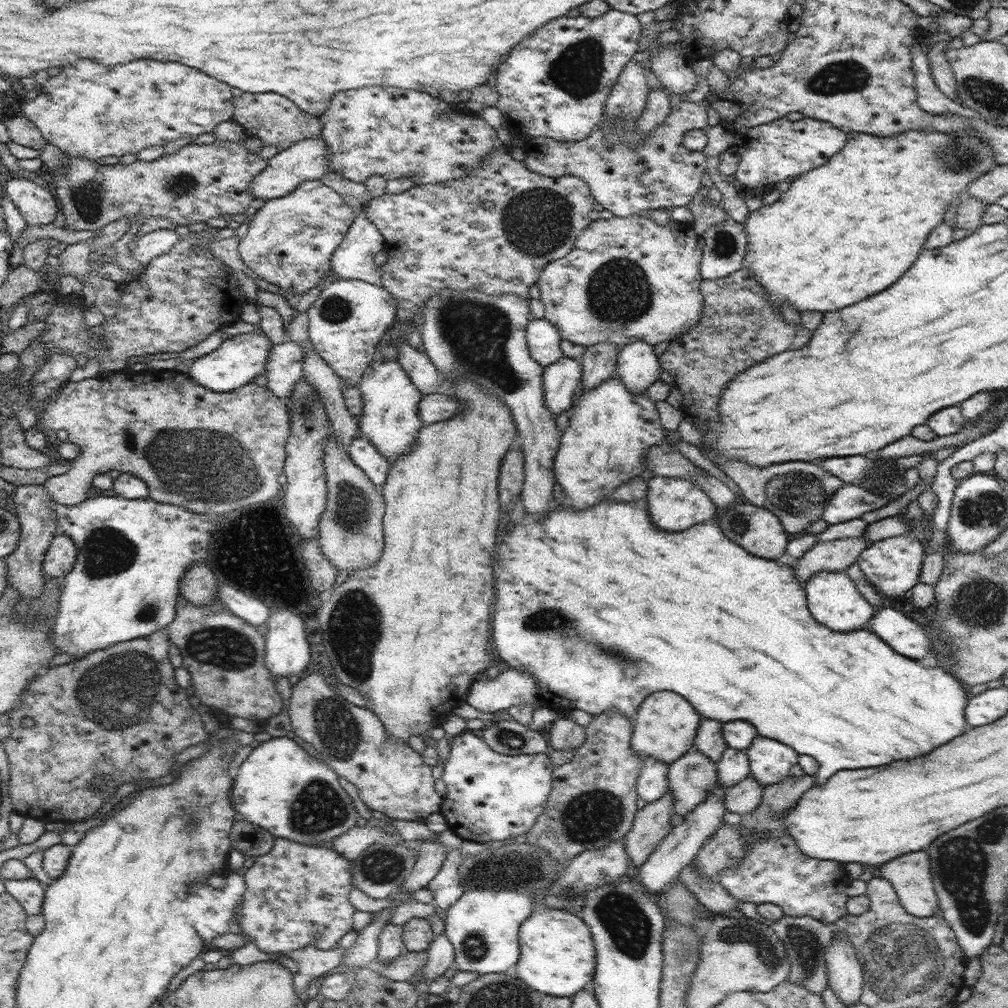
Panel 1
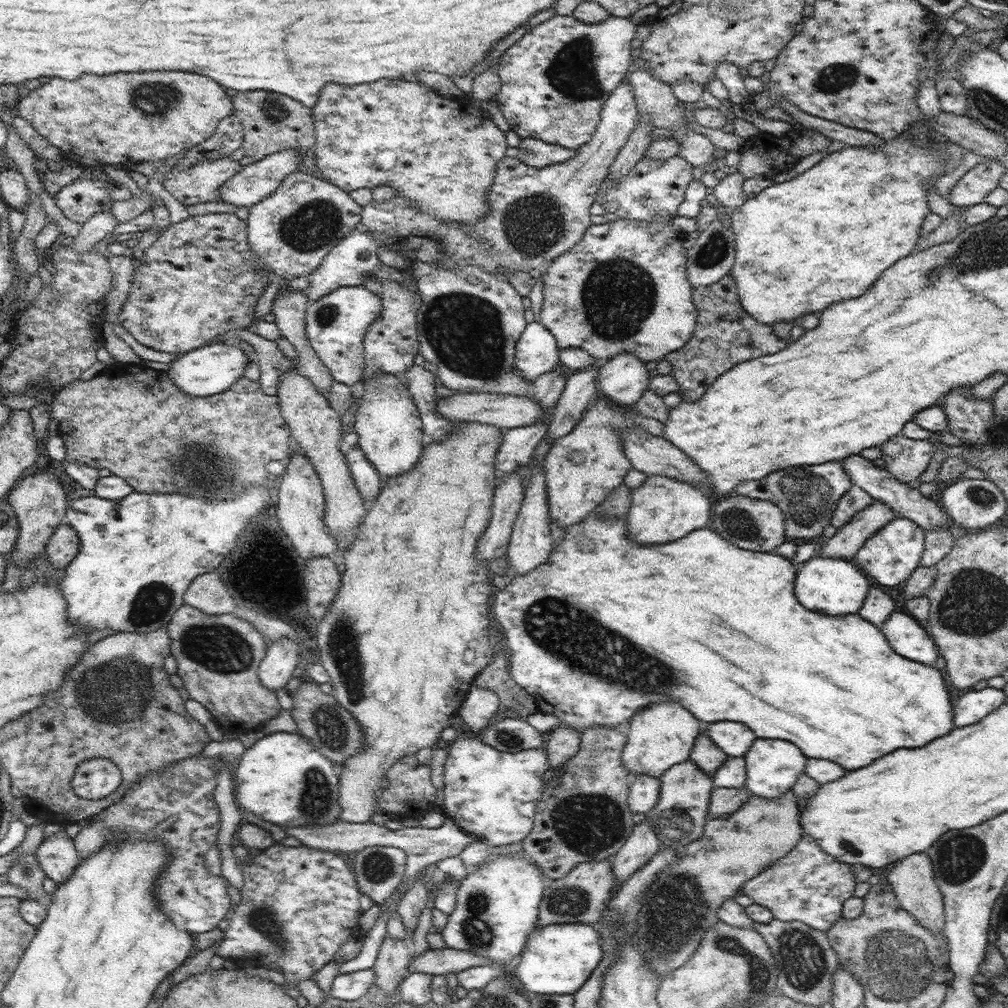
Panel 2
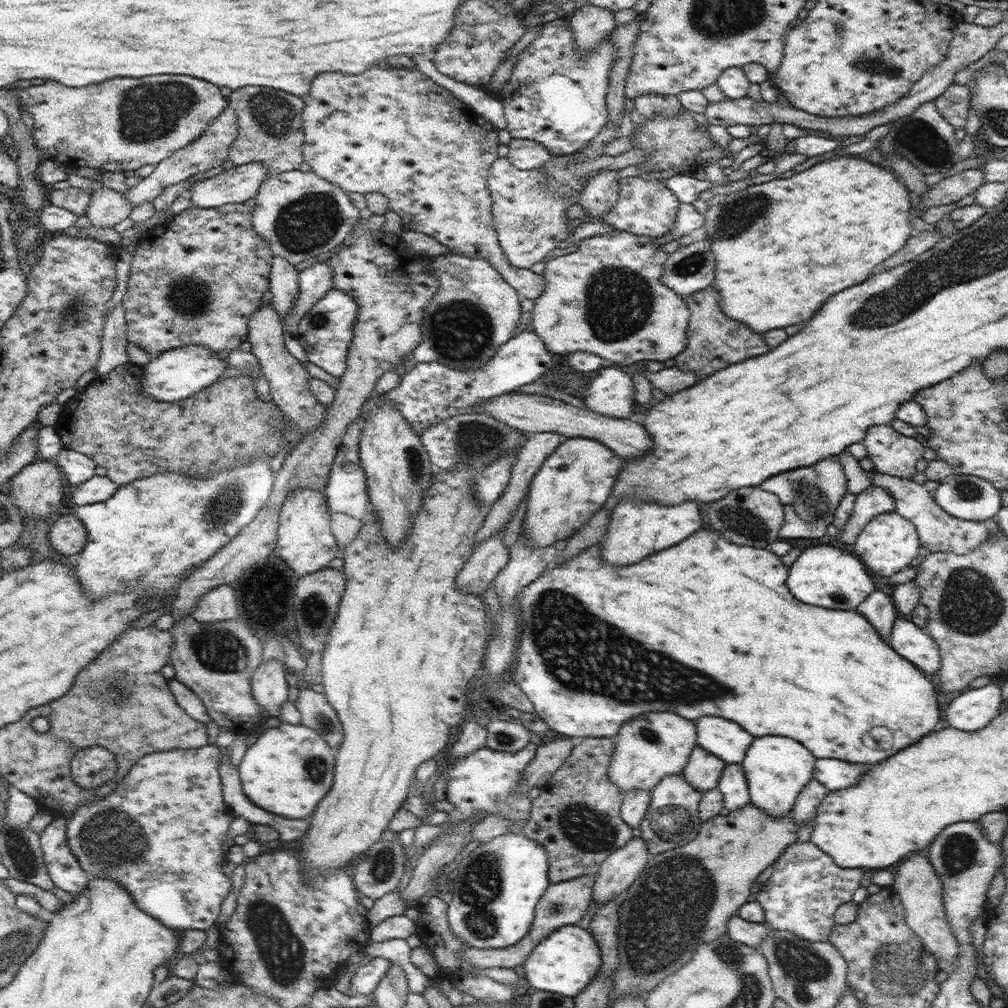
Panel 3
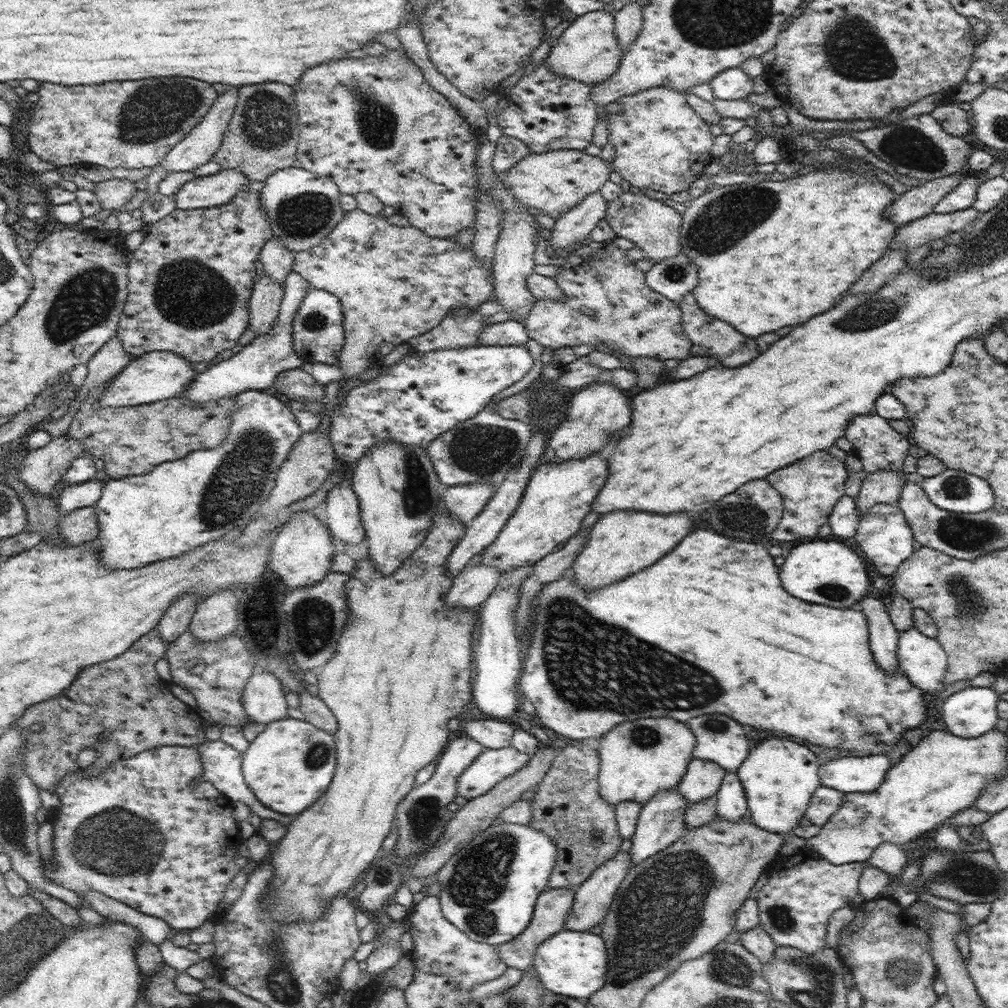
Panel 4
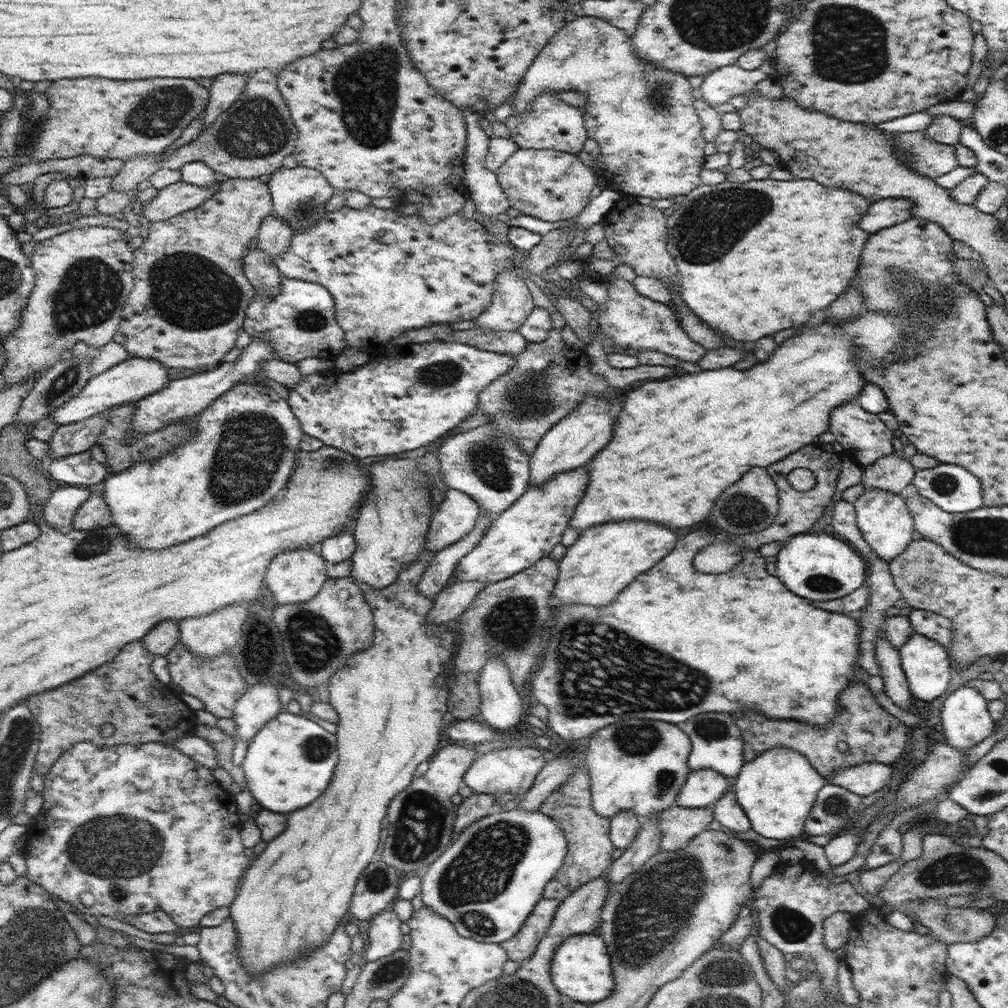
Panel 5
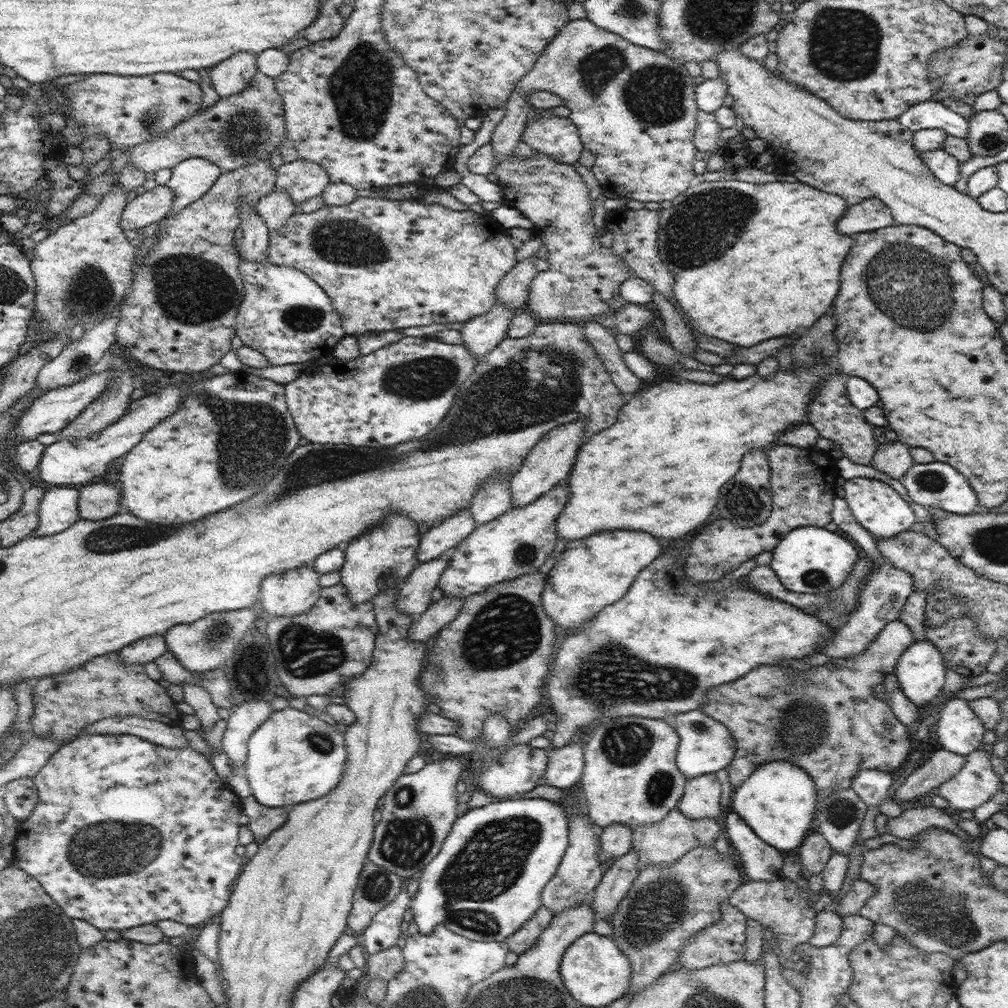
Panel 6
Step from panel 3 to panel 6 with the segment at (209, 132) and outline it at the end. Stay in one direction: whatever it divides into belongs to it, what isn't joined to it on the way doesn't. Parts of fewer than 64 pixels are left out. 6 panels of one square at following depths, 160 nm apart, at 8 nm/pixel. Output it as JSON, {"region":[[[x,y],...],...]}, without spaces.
{"region":[[[238,52],[232,58],[212,67],[209,77],[218,97],[228,99],[241,94],[257,72],[257,56],[248,52]]]}

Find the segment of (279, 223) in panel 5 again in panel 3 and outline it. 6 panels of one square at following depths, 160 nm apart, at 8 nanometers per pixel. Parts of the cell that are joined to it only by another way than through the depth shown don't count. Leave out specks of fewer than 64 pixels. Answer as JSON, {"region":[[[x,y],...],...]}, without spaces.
{"region":[[[273,256],[268,293],[272,294],[270,303],[282,321],[298,298],[298,273],[294,264],[280,256]]]}

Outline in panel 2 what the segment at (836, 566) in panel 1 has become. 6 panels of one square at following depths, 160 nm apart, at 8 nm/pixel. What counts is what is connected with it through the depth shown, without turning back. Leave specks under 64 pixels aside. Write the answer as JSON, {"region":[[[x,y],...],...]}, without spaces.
{"region":[[[880,500],[873,503],[854,516],[834,535],[831,535],[824,547],[816,553],[820,557],[854,561],[860,548],[870,536],[876,534],[896,516],[895,512]]]}

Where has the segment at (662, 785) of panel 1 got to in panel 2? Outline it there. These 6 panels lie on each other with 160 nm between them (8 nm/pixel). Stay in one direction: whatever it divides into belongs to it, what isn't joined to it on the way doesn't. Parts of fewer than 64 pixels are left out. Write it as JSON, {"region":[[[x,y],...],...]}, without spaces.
{"region":[[[641,774],[630,785],[628,808],[632,814],[646,814],[658,804],[661,793],[661,777]]]}

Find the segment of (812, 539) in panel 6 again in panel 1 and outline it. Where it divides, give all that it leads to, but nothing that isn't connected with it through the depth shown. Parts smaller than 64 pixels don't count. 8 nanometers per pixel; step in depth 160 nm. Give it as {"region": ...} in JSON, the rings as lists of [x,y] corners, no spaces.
{"region":[[[820,571],[804,584],[808,610],[818,622],[824,626],[840,632],[858,630],[875,616],[875,610],[870,602],[865,600],[854,581],[848,577],[846,571]]]}

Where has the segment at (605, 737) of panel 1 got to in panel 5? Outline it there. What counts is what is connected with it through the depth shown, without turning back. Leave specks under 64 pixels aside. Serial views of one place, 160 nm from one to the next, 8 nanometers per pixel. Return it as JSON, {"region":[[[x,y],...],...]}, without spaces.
{"region":[[[573,752],[567,754],[573,762],[572,774],[548,795],[539,809],[542,815],[553,818],[560,825],[567,840],[564,862],[543,890],[544,898],[555,898],[559,901],[570,896],[592,879],[604,876],[613,863],[611,854],[616,848],[610,838],[611,819],[600,817],[592,810],[589,768],[585,763],[584,755],[578,757]]]}

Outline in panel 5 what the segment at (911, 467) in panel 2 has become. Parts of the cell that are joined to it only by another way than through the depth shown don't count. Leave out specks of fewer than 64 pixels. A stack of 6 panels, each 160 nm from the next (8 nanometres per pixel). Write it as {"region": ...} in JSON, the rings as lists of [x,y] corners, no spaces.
{"region":[[[856,399],[832,410],[828,431],[834,435],[837,448],[848,451],[852,460],[862,468],[874,464],[883,456],[896,452],[892,445],[892,438],[898,433],[888,428],[877,414],[864,410]]]}

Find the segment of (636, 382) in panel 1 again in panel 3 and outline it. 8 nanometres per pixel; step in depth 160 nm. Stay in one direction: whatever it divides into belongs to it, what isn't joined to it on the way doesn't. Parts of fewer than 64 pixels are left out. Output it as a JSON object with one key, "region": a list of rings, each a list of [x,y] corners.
{"region":[[[608,364],[598,369],[598,374],[590,380],[584,399],[582,399],[588,410],[612,417],[612,418],[629,418],[632,416],[636,387],[633,381],[633,374],[622,370],[622,366]]]}

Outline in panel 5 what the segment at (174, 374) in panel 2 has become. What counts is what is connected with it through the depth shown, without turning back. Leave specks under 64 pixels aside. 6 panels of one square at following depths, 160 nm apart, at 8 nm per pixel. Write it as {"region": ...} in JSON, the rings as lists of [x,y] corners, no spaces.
{"region":[[[128,357],[110,370],[90,377],[86,386],[74,398],[70,398],[64,406],[57,406],[51,414],[54,420],[60,424],[75,423],[107,410],[112,406],[125,405],[136,402],[140,398],[146,398],[155,392],[160,392],[168,383],[168,367],[157,360],[142,357]]]}

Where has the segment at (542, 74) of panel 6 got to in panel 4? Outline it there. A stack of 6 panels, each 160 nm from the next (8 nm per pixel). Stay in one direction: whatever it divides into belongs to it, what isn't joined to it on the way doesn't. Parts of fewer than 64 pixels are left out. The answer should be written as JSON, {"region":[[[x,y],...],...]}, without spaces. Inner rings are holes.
{"region":[[[604,9],[577,16],[551,46],[546,62],[552,74],[584,84],[600,84],[616,74],[622,55],[622,48],[615,35],[613,12]],[[668,85],[656,86],[644,91],[640,91],[634,95],[628,95],[628,97],[622,97],[618,100],[623,106],[621,114],[608,114],[608,131],[609,131],[609,142],[614,144],[616,150],[615,157],[613,158],[613,168],[622,178],[629,182],[633,190],[642,193],[642,189],[652,189],[659,191],[667,195],[674,193],[680,193],[682,191],[688,191],[690,186],[695,182],[697,178],[700,178],[704,174],[704,169],[708,166],[715,158],[712,155],[712,145],[714,144],[715,136],[710,133],[710,128],[706,122],[693,110],[693,108],[687,103],[687,92],[676,91]]]}

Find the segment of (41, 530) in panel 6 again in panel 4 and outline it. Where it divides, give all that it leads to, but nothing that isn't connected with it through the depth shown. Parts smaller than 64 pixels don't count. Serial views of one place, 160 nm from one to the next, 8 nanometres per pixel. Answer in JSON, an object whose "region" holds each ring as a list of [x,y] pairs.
{"region":[[[99,476],[75,485],[68,485],[62,491],[60,498],[55,501],[62,516],[73,510],[94,507],[100,500],[104,488],[104,477]]]}

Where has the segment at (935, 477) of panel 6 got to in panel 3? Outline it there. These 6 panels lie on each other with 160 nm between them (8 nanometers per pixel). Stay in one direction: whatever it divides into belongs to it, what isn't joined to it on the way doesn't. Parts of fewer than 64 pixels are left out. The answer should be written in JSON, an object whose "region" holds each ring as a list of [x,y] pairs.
{"region":[[[953,474],[940,481],[940,486],[932,492],[935,501],[956,518],[974,521],[987,521],[996,518],[1001,509],[1001,496],[998,489],[985,478],[972,475]]]}

